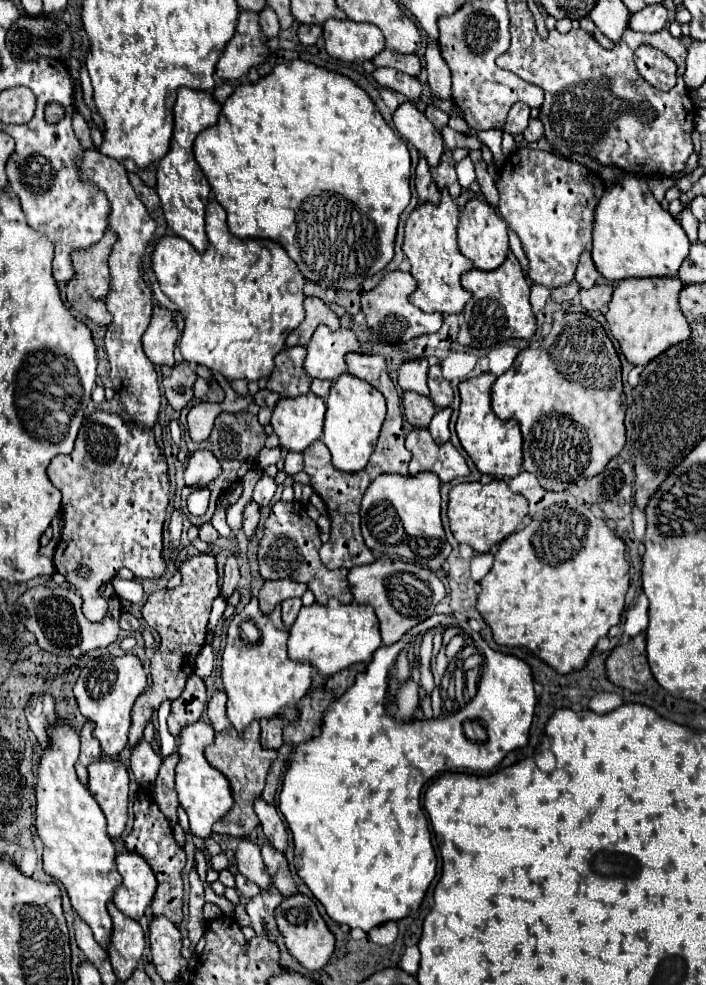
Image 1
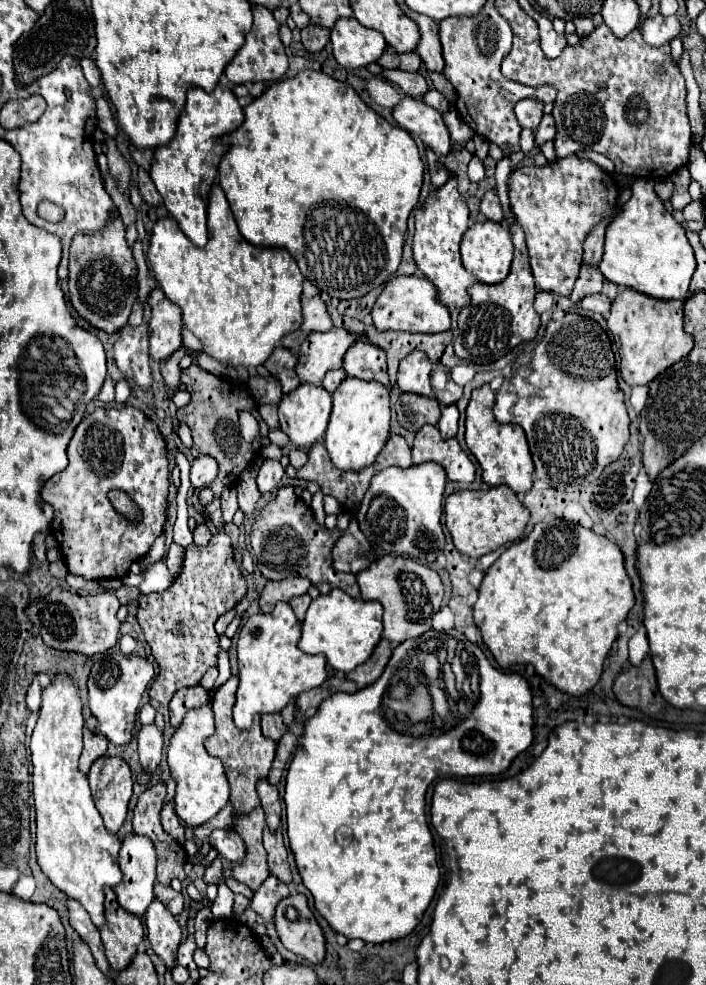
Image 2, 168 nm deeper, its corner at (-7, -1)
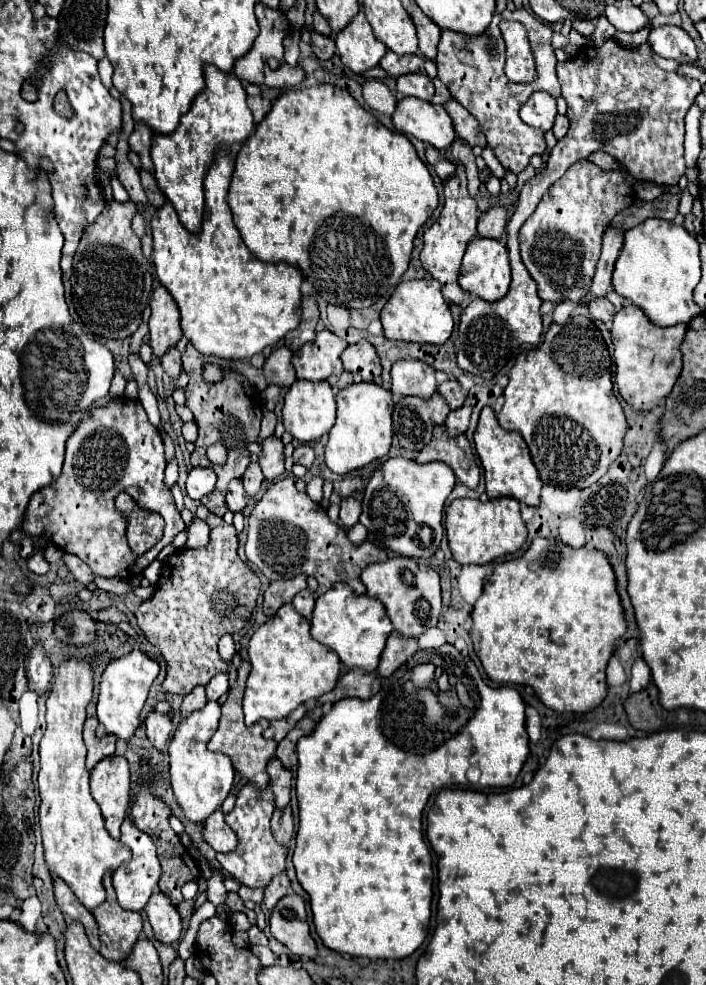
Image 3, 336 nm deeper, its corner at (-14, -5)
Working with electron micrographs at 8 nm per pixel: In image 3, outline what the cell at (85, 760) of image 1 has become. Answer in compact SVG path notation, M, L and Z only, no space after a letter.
M88 717L86 725L84 725L84 743L88 747L88 759L86 759L86 767L88 769L94 769L94 765L98 761L102 761L104 757L114 755L116 737L110 737L110 735L96 737L96 727L98 727L98 719L96 717Z

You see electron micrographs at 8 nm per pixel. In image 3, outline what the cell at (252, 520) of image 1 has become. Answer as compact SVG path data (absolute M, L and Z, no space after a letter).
M260 443L254 445L254 453L256 453L256 459L252 459L252 463L248 465L248 469L246 469L244 477L242 477L242 481L244 481L244 491L246 491L248 497L254 497L254 495L260 491L262 481L264 481L264 477L262 477L262 469L260 469L260 465L258 465Z

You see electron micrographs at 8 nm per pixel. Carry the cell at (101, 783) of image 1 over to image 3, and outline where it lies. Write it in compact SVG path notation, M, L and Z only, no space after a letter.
M124 757L102 759L90 773L92 797L98 801L106 829L120 839L120 825L130 809L130 767Z

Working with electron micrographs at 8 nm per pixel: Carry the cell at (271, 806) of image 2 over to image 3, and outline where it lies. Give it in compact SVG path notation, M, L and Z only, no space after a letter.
M272 759L268 763L268 775L270 775L270 787L274 793L274 805L276 809L286 809L288 801L290 801L290 781L292 781L292 773L288 769L282 767L280 759Z

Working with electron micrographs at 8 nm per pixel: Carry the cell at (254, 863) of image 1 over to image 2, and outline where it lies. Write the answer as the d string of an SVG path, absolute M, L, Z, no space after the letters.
M215 829L209 837L211 847L229 861L239 861L245 857L243 839L233 829Z

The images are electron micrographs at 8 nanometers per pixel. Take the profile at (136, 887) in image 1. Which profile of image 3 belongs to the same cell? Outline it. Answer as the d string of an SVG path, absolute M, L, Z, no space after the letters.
M126 819L122 823L122 837L120 839L124 841L124 845L130 847L132 859L126 865L118 867L112 875L112 883L118 893L118 903L128 911L142 911L146 907L146 903L150 901L152 893L158 889L158 879L162 873L160 861L156 857L156 847L154 847L152 839L146 833L142 833L140 829L136 829L136 825L130 819Z

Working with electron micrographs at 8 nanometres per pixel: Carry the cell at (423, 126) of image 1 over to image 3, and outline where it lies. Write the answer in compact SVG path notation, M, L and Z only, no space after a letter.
M402 97L392 113L392 121L400 133L430 143L440 151L448 149L456 139L452 119L446 109L416 97Z

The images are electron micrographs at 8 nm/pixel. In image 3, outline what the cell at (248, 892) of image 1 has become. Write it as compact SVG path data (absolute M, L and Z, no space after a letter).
M244 785L236 797L234 809L226 815L226 823L232 831L236 831L240 845L232 853L216 853L218 863L242 885L248 887L266 887L272 877L284 873L284 863L286 863L286 847L278 845L270 833L270 819L274 811L274 801L270 789L258 791L254 785Z

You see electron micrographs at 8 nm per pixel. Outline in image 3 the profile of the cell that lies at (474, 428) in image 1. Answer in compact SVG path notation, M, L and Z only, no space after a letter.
M486 405L480 413L480 421L474 433L474 443L478 457L484 467L484 479L486 479L486 495L490 499L496 497L514 497L520 503L526 505L540 505L540 489L542 489L542 479L538 477L538 471L532 463L530 451L526 441L522 439L520 433L506 431L498 425L496 413L490 405Z

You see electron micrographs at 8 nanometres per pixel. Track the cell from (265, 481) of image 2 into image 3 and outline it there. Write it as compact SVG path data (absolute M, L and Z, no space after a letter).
M268 437L262 441L264 455L260 457L260 467L264 471L266 481L274 481L276 477L284 475L284 445L276 437Z

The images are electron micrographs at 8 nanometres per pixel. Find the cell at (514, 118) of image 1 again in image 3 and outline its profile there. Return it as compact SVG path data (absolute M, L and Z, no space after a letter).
M536 91L522 105L520 117L524 123L528 123L540 131L550 131L554 117L556 117L556 99L552 95L548 95L546 91Z

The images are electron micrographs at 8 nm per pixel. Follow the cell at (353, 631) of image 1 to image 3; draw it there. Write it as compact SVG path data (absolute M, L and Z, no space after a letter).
M338 583L316 599L310 633L326 649L336 651L348 669L362 669L366 673L372 673L378 667L384 643L392 633L392 625L386 617L384 605L378 599L372 599L368 595L354 595L348 585Z

